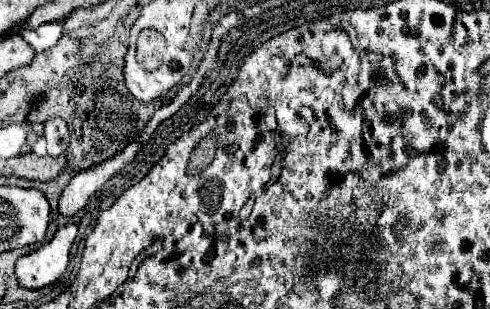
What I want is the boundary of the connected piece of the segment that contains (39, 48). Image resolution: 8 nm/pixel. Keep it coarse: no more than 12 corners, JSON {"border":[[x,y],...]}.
{"border":[[63,22],[25,28],[21,36],[35,54],[57,44]]}

